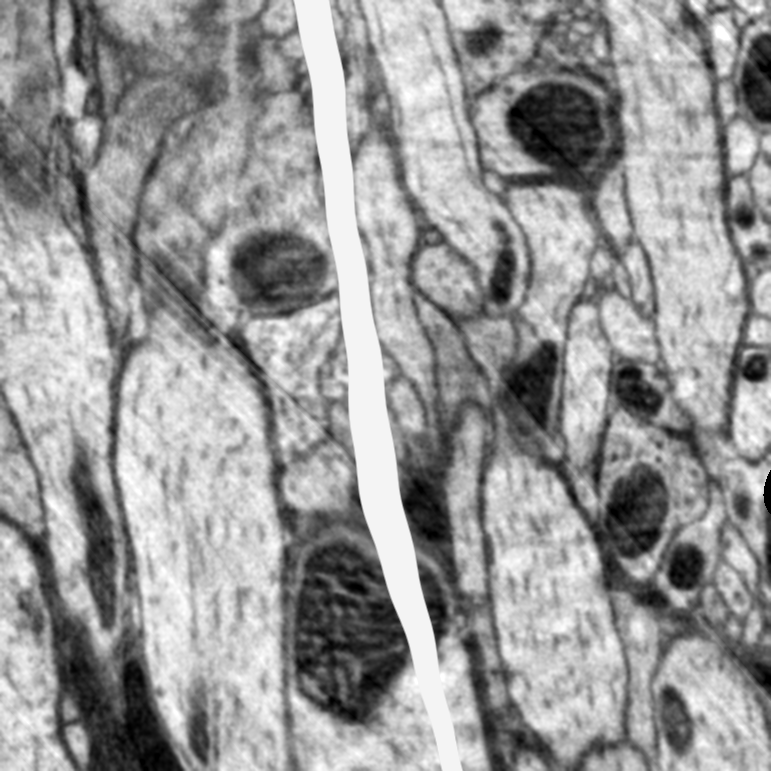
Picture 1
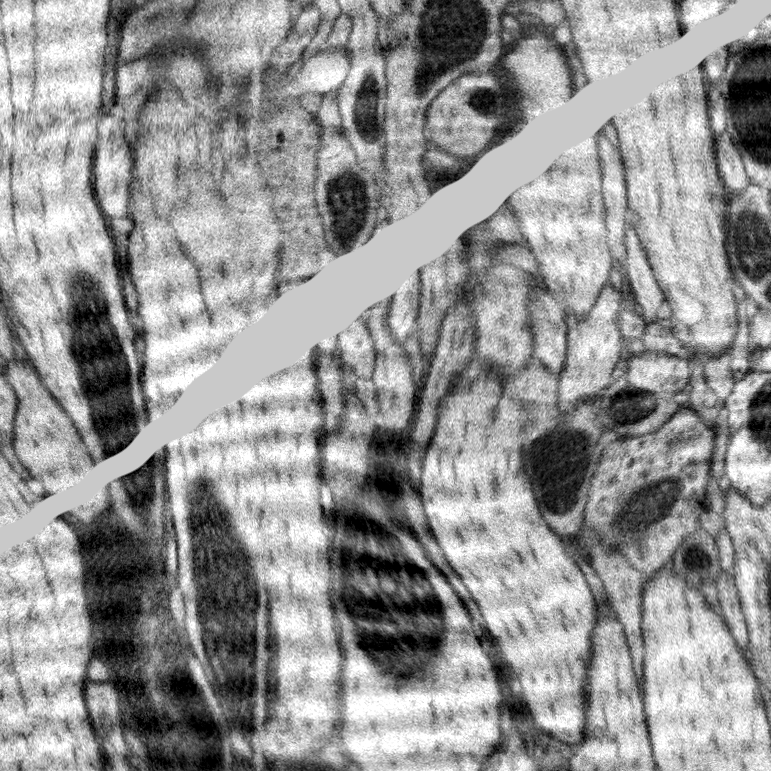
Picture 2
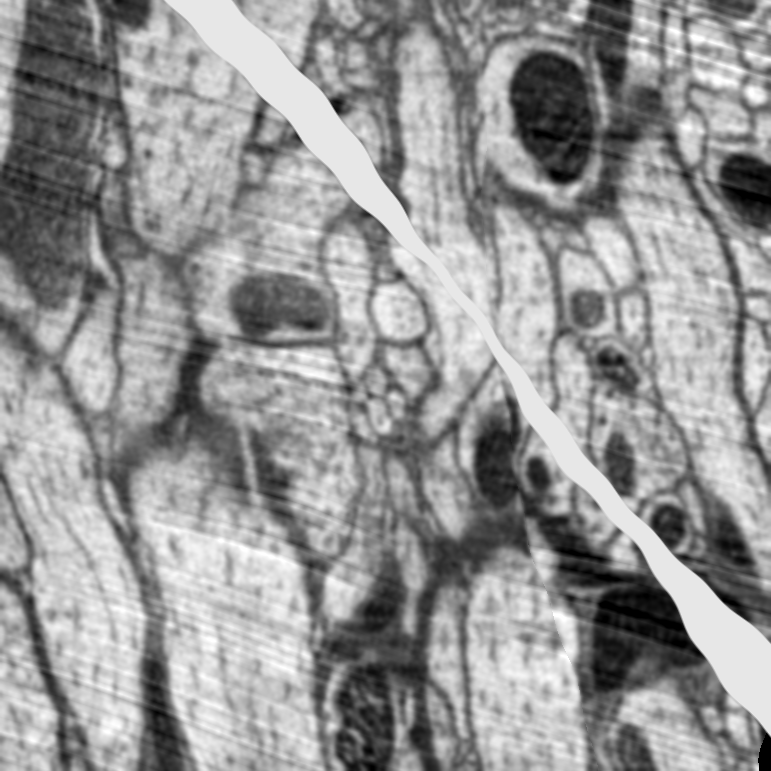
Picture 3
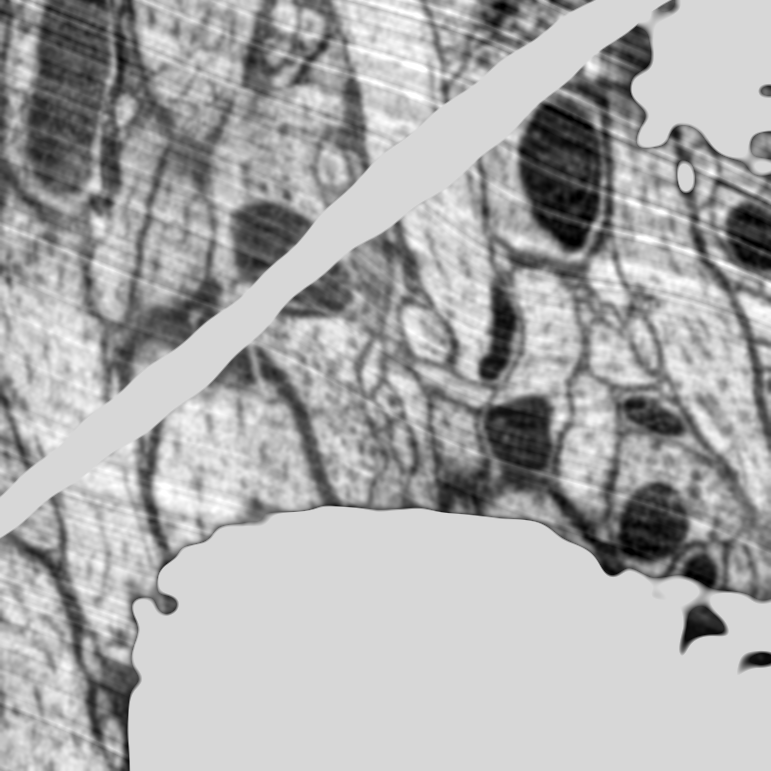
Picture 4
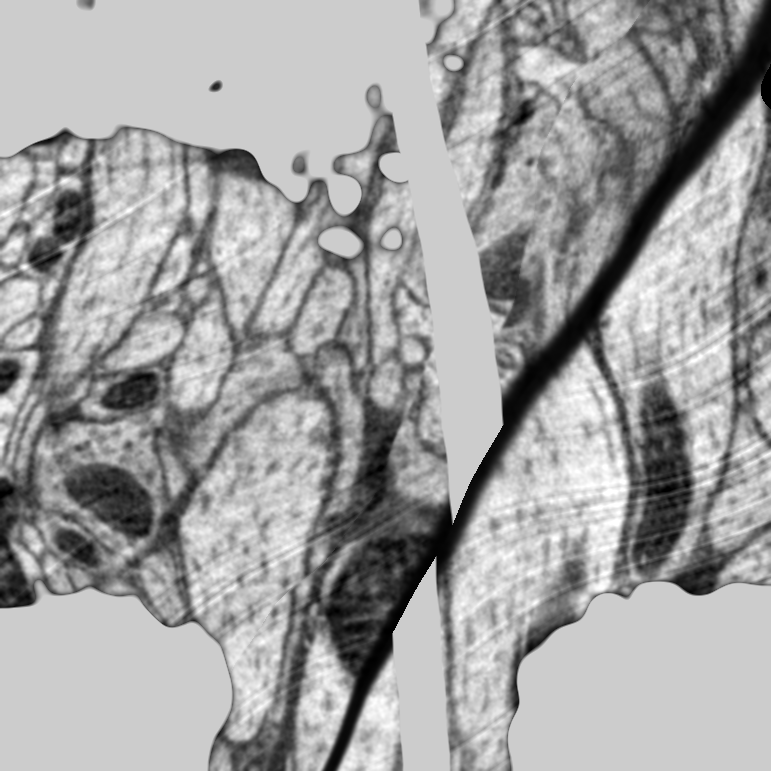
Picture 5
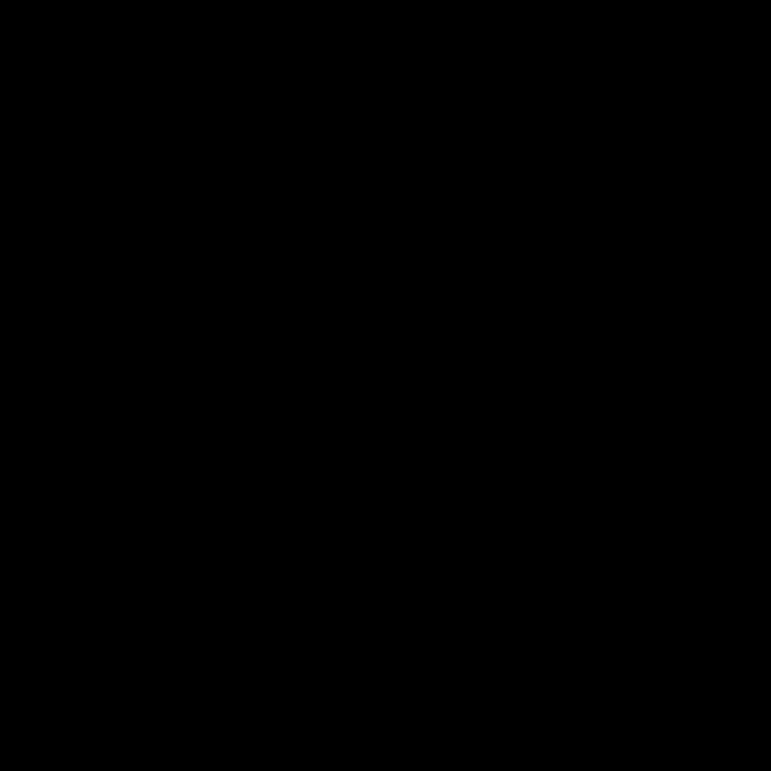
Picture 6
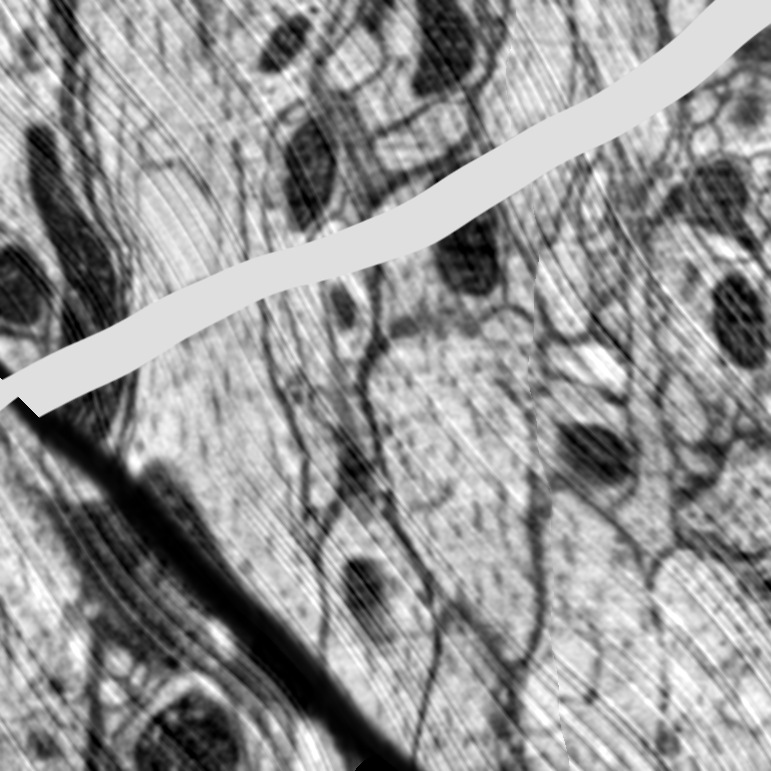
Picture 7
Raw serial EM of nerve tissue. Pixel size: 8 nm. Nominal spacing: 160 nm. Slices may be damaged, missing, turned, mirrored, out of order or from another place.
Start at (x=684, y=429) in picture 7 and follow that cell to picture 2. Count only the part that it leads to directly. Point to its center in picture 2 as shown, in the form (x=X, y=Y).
(x=666, y=375)

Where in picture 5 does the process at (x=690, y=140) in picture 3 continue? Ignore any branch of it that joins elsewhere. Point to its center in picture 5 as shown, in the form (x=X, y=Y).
(x=71, y=157)

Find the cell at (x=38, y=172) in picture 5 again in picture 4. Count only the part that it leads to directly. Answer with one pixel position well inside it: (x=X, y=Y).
(x=755, y=238)

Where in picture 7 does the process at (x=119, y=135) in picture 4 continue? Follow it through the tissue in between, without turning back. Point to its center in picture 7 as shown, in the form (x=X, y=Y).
(x=99, y=193)

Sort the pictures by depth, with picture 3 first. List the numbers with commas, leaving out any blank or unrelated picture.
3, 4, 1, 5, 2, 7

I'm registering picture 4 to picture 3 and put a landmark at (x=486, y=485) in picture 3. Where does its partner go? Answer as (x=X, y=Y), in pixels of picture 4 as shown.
(x=509, y=472)

